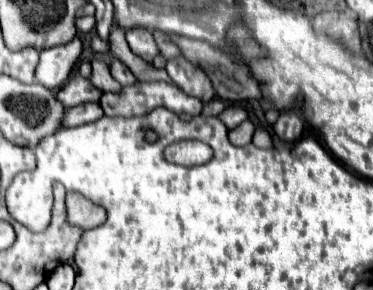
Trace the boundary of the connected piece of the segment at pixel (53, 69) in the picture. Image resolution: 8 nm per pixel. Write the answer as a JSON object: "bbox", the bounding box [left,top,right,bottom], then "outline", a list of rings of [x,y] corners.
{"bbox":[36,36,84,90],"outline":[[[76,36],[68,44],[46,48],[44,52],[40,52],[40,64],[36,68],[36,82],[40,82],[42,86],[50,90],[60,88],[68,80],[82,50],[84,50],[84,44]]]}

